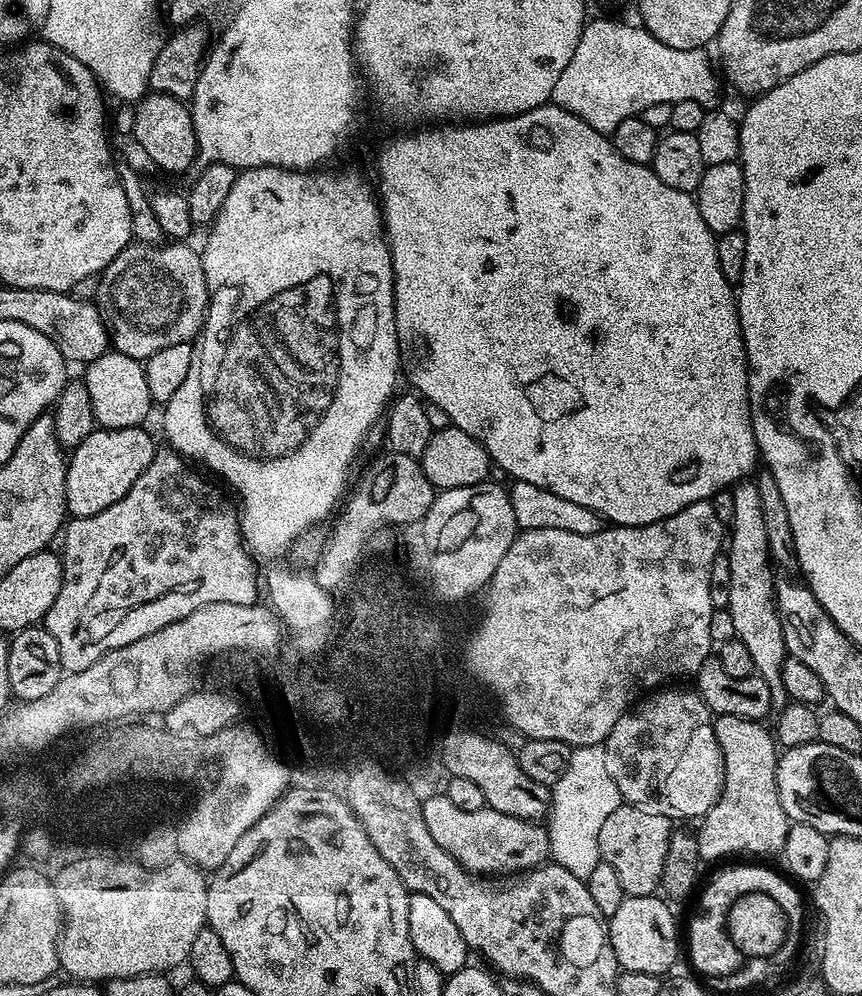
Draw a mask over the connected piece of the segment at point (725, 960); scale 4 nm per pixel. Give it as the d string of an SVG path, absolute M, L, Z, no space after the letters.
M732 864L729 868L724 868L721 872L716 872L712 876L712 881L708 885L703 885L699 893L700 901L696 904L696 913L692 916L692 921L688 924L688 940L686 936L686 950L690 952L690 960L693 966L706 978L730 975L742 964L740 952L733 944L729 936L726 917L730 906L738 898L742 898L751 892L788 892L788 885L793 881L787 875L775 872L772 868L759 868L756 864Z

